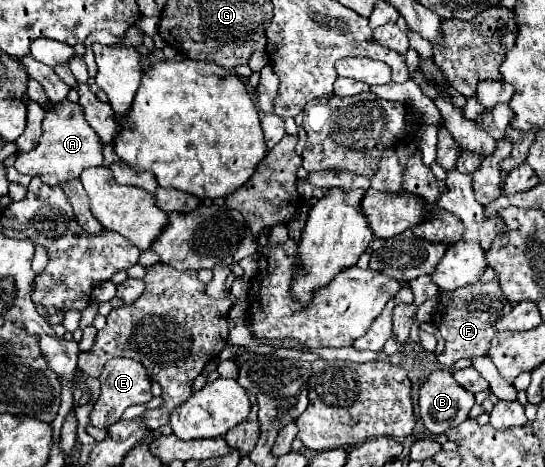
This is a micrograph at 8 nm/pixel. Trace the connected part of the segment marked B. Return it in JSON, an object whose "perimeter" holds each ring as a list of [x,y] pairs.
{"perimeter":[[[449,370],[431,372],[419,390],[423,424],[435,436],[461,424],[473,404],[475,396],[471,392],[465,392],[465,388],[453,380],[453,374]]]}

